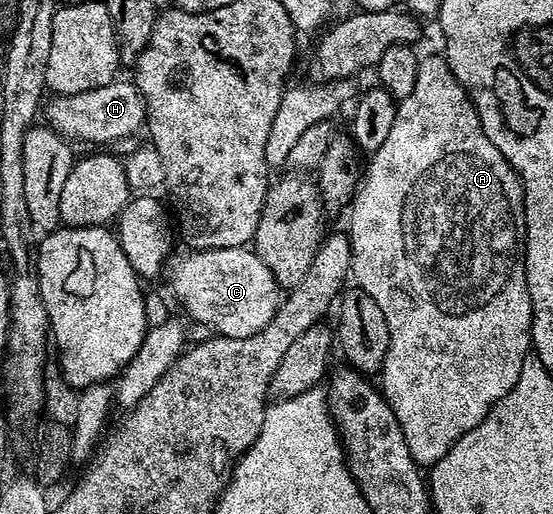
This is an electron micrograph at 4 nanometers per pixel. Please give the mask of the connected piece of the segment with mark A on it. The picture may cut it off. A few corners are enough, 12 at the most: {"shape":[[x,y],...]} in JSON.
{"shape":[[425,55],[350,200],[421,466],[533,351],[524,187]]}

